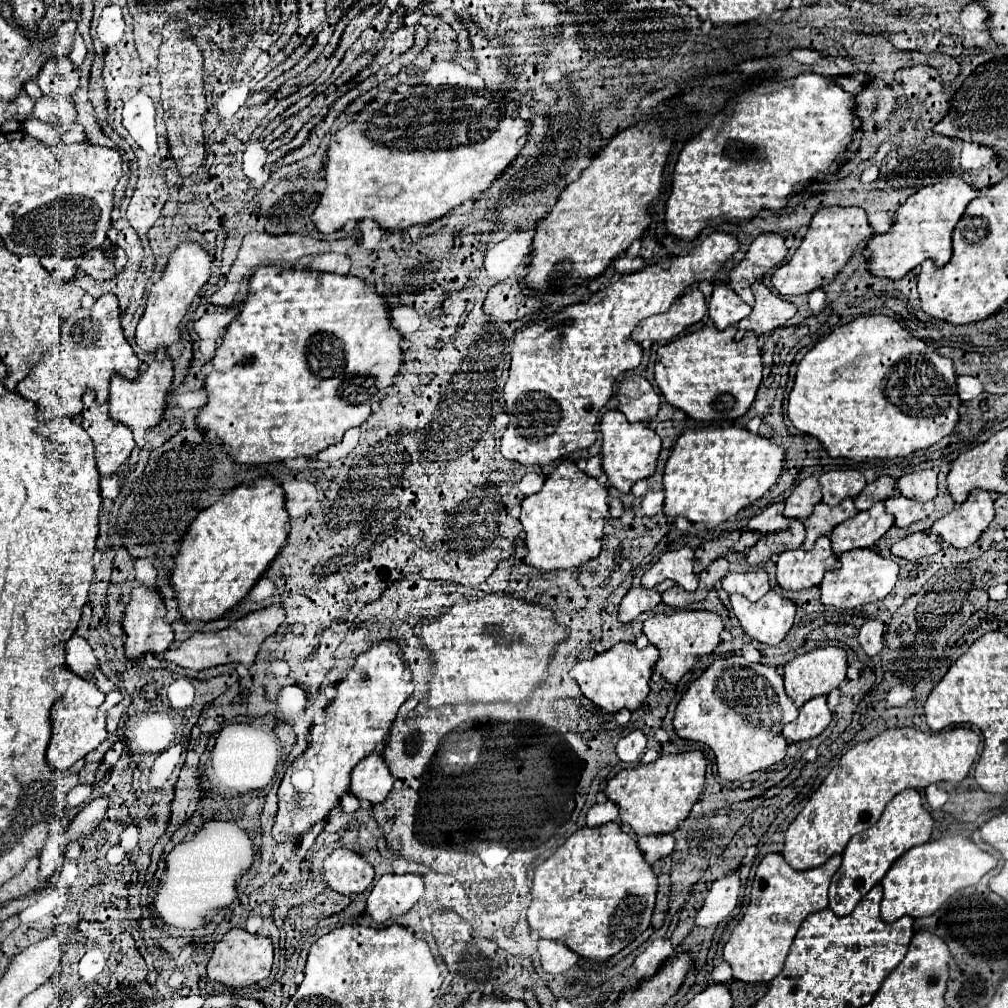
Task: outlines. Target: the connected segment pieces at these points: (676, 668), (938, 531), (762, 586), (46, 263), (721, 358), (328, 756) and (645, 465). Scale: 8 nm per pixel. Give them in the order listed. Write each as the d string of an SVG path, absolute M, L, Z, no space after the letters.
M676 611L672 615L654 615L644 621L644 635L656 649L660 649L660 657L654 663L654 671L660 673L668 683L676 685L692 667L694 663L712 653L720 643L720 633L724 623L720 615L712 611Z
M974 489L966 503L954 507L952 513L938 519L930 535L942 537L956 549L970 547L994 519L994 503L988 491Z
M764 569L750 571L750 573L728 573L722 579L722 589L726 593L740 593L746 595L750 601L758 601L770 591L768 583L768 573Z
M42 257L40 259L42 267L46 267L54 277L62 279L62 281L70 281L74 277L74 273L78 271L76 259L60 259L60 257Z
M702 327L658 349L654 379L672 407L682 409L696 421L738 419L750 409L762 381L762 359L756 333L748 331L744 339L734 341L736 331L736 327L724 331Z
M384 639L374 643L366 653L356 657L356 665L348 671L346 679L338 683L338 695L328 705L328 717L324 723L314 725L310 733L310 745L304 755L300 755L284 773L280 789L278 789L278 813L274 821L274 839L278 843L292 839L298 839L302 833L308 833L314 823L324 821L334 807L334 803L348 791L350 787L350 773L356 767L360 759L370 755L388 735L392 721L396 719L396 713L400 705L412 695L414 683L412 683L412 671L400 657L400 647L392 639Z
M606 411L600 421L600 433L604 439L602 453L600 453L602 467L604 467L604 473L608 475L608 481L612 487L616 487L620 493L628 493L636 481L654 475L662 443L660 443L660 437L656 435L656 431L652 431L646 423L630 423L624 417L624 413Z

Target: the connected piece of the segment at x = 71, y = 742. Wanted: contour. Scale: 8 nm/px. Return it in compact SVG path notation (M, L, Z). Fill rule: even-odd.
M66 673L66 677L70 677L68 689L54 703L52 713L50 713L52 739L50 739L50 747L48 747L48 763L58 771L66 771L78 759L84 759L108 735L106 715L100 711L100 705L104 703L104 693L96 685L92 685L90 681L74 675L74 673Z

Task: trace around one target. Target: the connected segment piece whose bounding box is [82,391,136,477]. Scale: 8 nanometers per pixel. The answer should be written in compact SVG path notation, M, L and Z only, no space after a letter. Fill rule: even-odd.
M88 391L82 401L82 427L94 441L98 471L102 477L116 475L122 471L132 449L136 447L132 431L126 425L112 421L108 415L108 403L98 405L92 391Z

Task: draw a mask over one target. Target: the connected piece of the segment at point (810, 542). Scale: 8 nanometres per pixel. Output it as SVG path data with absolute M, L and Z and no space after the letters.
M844 499L840 505L836 507L830 507L826 503L820 503L818 507L814 507L814 513L810 519L804 521L804 527L806 527L806 541L802 545L804 551L810 551L816 543L818 537L822 535L828 535L836 525L840 525L842 521L854 517L858 511L854 507L854 501L852 499Z

